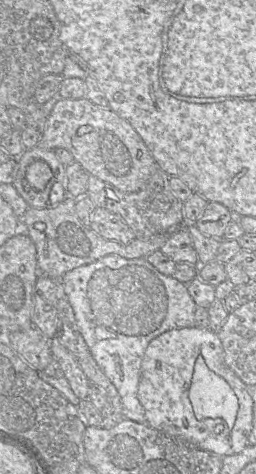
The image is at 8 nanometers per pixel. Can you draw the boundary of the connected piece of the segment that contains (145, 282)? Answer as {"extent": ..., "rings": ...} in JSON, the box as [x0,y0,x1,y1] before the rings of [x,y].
{"extent":[61,254,197,424],"rings":[[[117,254],[106,255],[92,263],[85,264],[68,271],[62,276],[61,284],[64,294],[73,309],[78,329],[91,355],[93,356],[100,369],[107,376],[107,378],[116,387],[117,391],[121,396],[124,417],[138,423],[147,424],[145,409],[138,399],[138,388],[141,379],[142,360],[149,343],[157,336],[172,329],[195,326],[195,310],[197,305],[188,292],[187,284],[180,282],[173,276],[167,276],[162,274],[146,258],[127,259]]]}

